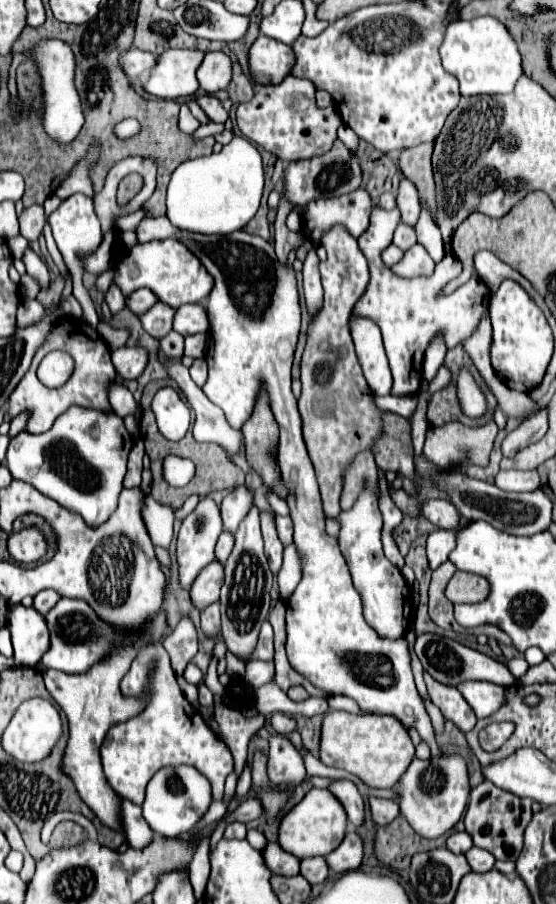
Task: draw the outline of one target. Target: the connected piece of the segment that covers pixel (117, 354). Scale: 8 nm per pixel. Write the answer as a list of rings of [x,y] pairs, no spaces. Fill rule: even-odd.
[[[122,346],[112,352],[112,364],[120,380],[136,380],[146,368],[146,350]]]

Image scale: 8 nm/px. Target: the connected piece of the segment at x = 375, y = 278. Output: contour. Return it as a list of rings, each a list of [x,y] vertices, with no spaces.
[[[374,206],[368,230],[358,238],[360,250],[368,258],[370,266],[370,286],[366,288],[364,296],[356,302],[354,312],[358,316],[366,316],[374,320],[384,338],[386,356],[390,360],[392,370],[392,396],[414,396],[422,384],[422,360],[424,352],[430,346],[436,334],[446,338],[446,346],[454,348],[458,342],[470,338],[486,310],[470,310],[470,290],[458,288],[450,296],[440,296],[440,288],[448,284],[458,272],[462,270],[462,262],[456,258],[444,258],[444,270],[436,270],[432,276],[414,276],[414,278],[400,278],[388,270],[382,262],[380,252],[392,242],[392,234],[400,224],[398,208],[394,210],[380,210]]]

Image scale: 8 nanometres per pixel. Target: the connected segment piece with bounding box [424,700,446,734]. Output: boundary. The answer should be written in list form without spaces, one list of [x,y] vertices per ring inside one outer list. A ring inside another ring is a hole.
[[[426,700],[424,702],[426,704],[426,710],[428,710],[428,714],[430,714],[430,718],[432,718],[432,724],[434,724],[434,730],[438,732],[438,734],[442,734],[444,732],[444,716],[442,716],[442,712],[430,702],[430,700]]]

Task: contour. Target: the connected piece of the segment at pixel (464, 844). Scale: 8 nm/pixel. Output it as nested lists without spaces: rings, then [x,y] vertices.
[[[454,832],[448,836],[446,840],[446,848],[452,850],[454,854],[464,854],[466,850],[472,848],[472,842],[470,842],[470,836],[466,832]]]

